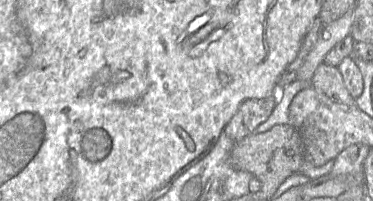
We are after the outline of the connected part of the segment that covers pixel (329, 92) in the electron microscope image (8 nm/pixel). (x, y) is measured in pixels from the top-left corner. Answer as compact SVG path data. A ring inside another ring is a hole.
M320 64L311 80L312 86L333 102L348 106L355 105L355 98L347 90L338 66Z

